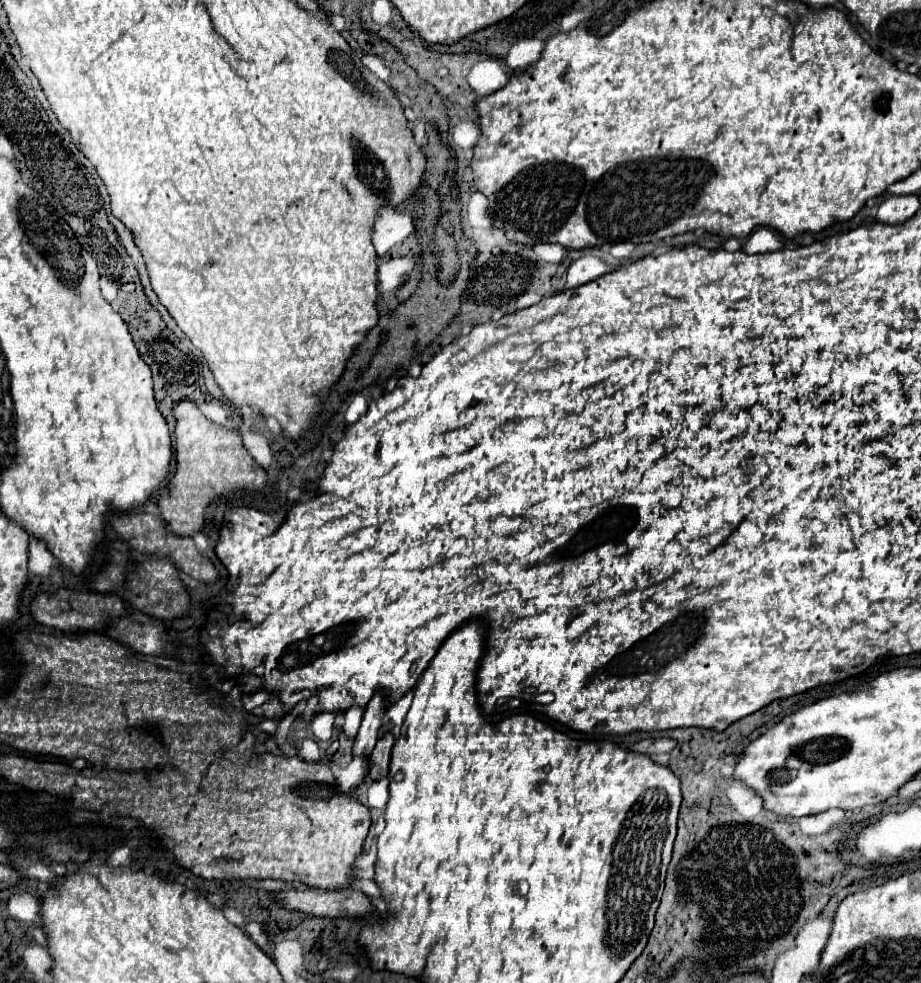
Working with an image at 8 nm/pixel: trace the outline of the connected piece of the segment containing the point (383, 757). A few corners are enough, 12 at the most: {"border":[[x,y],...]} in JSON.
{"border":[[391,732],[379,738],[369,756],[369,778],[387,776],[393,742]]}

